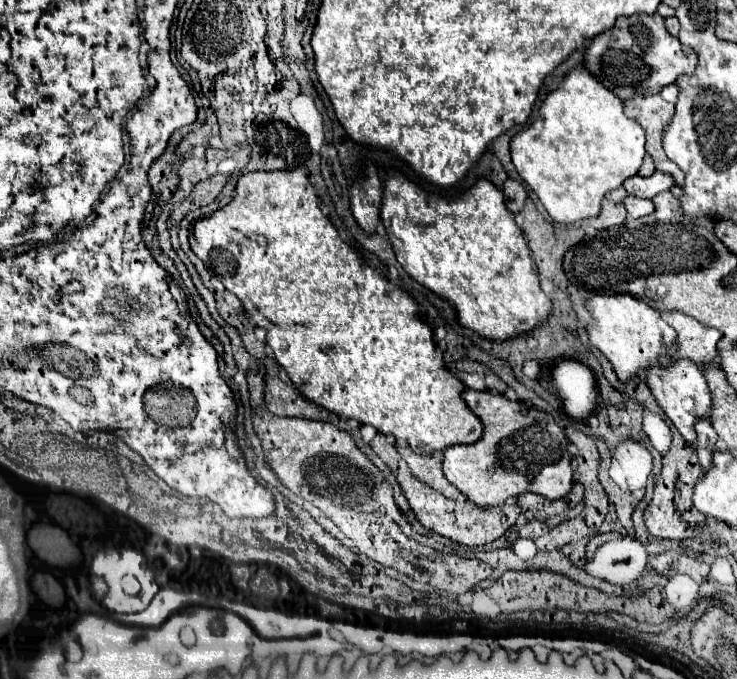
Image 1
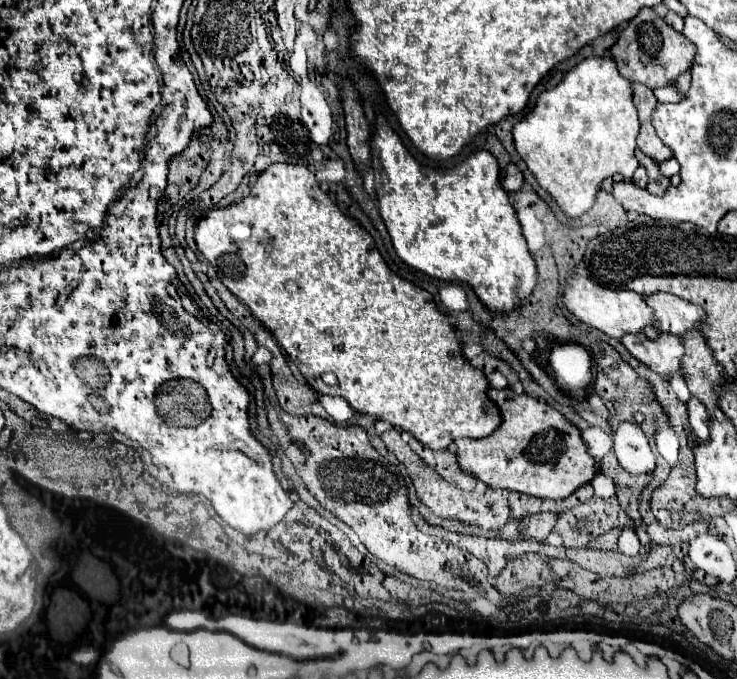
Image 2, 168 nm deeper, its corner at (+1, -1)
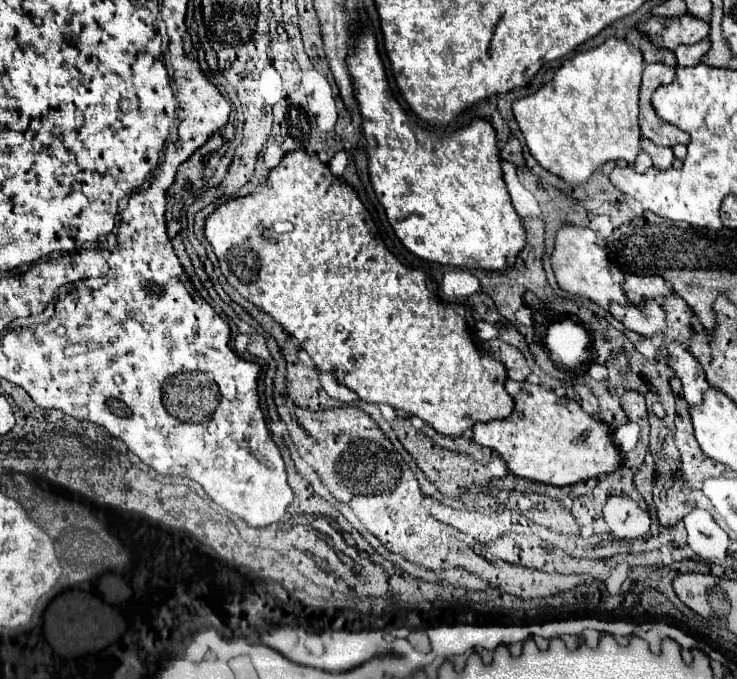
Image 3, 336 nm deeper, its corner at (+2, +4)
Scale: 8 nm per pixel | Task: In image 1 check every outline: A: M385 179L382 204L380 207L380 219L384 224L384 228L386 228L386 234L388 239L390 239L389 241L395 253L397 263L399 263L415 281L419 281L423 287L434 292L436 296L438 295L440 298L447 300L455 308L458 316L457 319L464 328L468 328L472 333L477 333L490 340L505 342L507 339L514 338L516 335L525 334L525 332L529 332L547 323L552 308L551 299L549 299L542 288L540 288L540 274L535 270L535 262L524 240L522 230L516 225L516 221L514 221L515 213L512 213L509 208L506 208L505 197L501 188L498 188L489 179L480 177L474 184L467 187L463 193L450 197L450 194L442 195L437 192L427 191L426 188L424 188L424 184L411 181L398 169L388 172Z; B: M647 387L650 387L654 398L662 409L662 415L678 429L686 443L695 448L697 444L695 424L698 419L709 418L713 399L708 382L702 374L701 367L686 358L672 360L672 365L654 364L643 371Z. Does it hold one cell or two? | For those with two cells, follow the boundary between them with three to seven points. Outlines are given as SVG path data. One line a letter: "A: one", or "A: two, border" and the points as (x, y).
A: one
B: one

